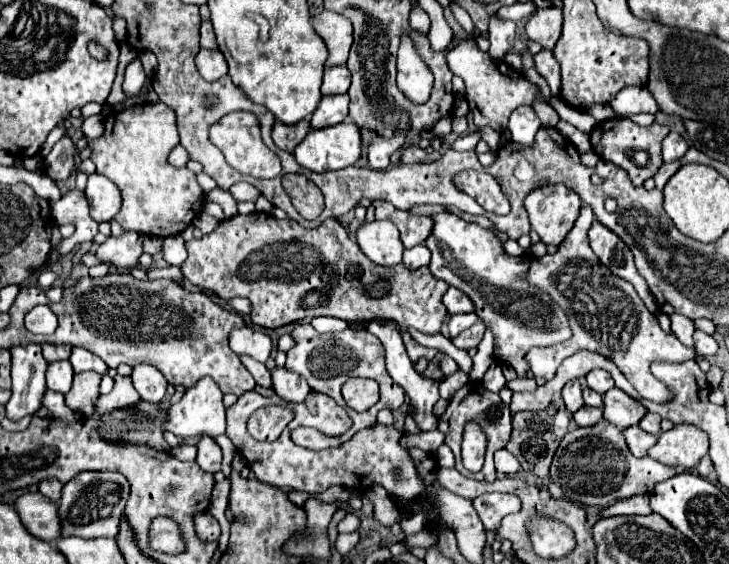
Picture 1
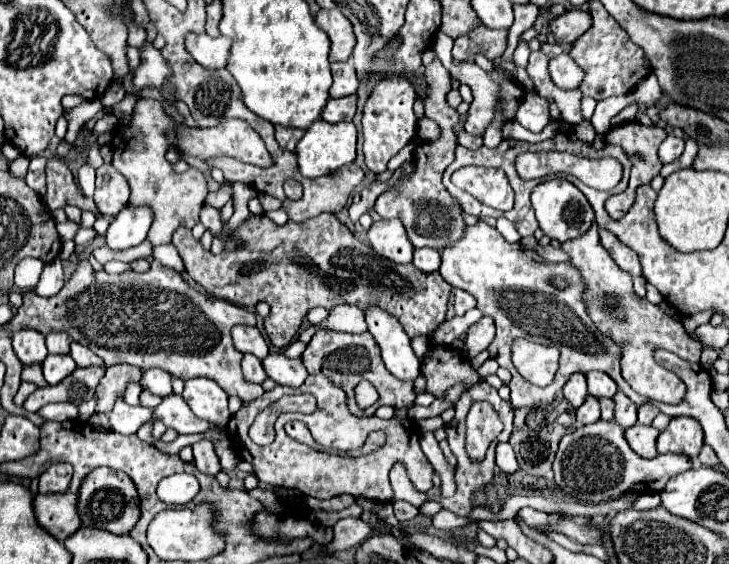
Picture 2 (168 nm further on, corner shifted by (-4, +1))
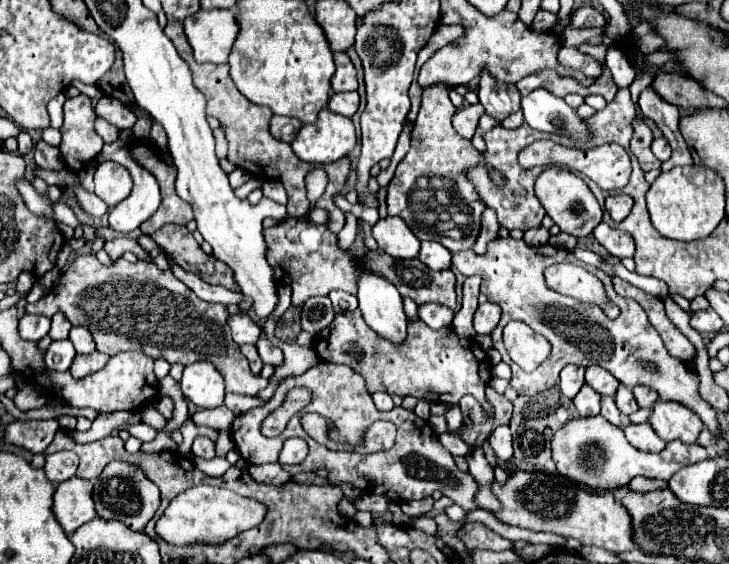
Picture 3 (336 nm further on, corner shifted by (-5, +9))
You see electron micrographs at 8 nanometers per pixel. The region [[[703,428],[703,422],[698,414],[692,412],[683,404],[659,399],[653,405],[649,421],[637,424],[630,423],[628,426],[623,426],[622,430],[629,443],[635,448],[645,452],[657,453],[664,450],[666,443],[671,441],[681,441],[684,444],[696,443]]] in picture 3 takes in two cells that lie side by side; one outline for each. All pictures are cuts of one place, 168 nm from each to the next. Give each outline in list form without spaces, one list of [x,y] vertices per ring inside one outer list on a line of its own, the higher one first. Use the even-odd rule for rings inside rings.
[[[661,399],[653,405],[649,424],[665,443],[671,441],[696,443],[704,428],[698,414],[679,402],[667,402]]]
[[[649,421],[630,423],[623,426],[622,430],[629,443],[639,450],[657,453],[665,449],[666,443],[653,431]]]

